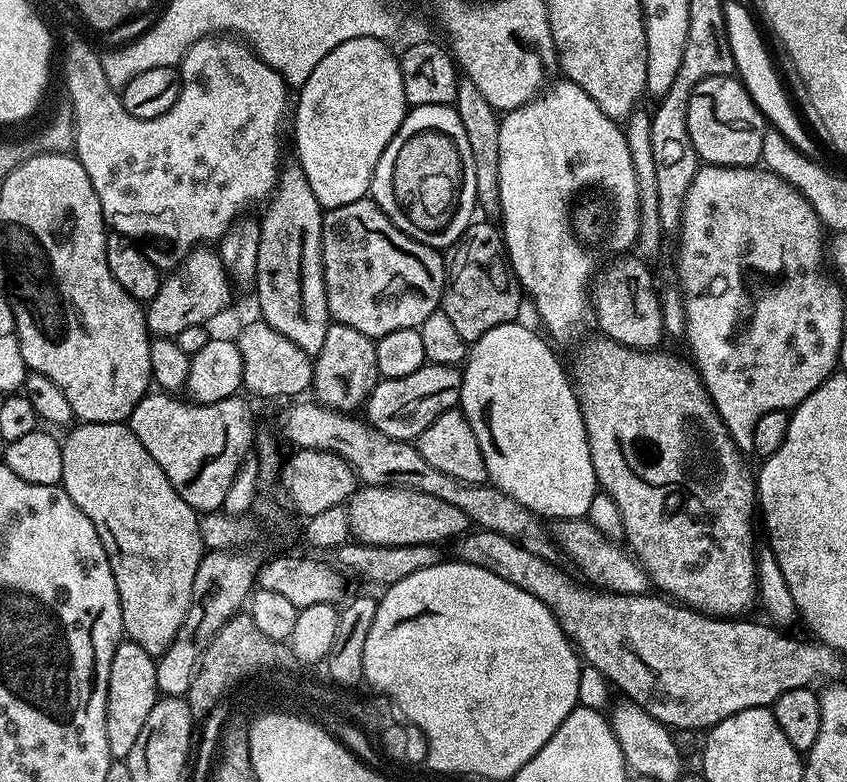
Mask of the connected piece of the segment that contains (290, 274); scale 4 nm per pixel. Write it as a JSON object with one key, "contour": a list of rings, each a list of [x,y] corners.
{"contour":[[[291,162],[292,164],[285,163],[277,173],[276,187],[272,190],[272,195],[267,197],[266,205],[268,204],[268,209],[265,210],[264,216],[259,217],[260,221],[260,237],[258,238],[258,262],[256,263],[256,278],[254,281],[254,287],[256,287],[256,304],[260,307],[259,315],[262,317],[264,323],[269,324],[274,330],[278,330],[278,334],[282,334],[286,338],[290,338],[290,342],[294,342],[294,346],[298,346],[303,350],[306,355],[315,358],[315,356],[322,350],[322,342],[326,342],[326,330],[330,323],[330,317],[328,314],[328,303],[326,302],[326,282],[324,281],[324,267],[322,266],[322,222],[324,221],[325,209],[321,208],[318,198],[314,198],[314,190],[310,190],[310,182],[306,179],[305,171],[301,169],[298,162]]]}

